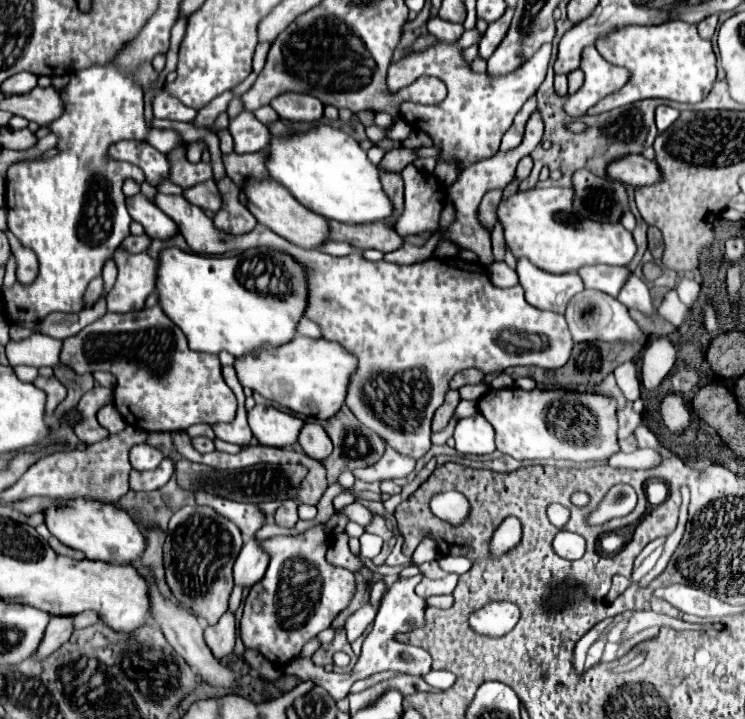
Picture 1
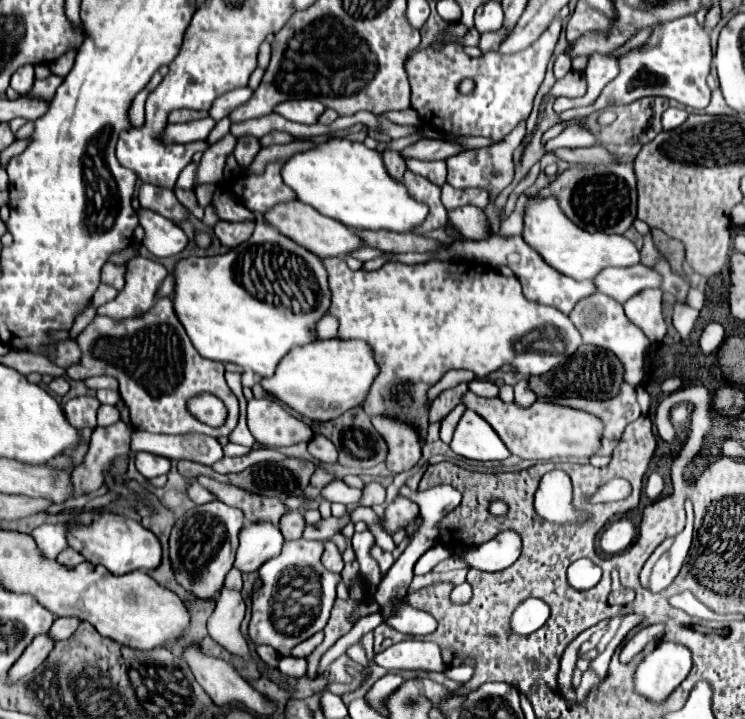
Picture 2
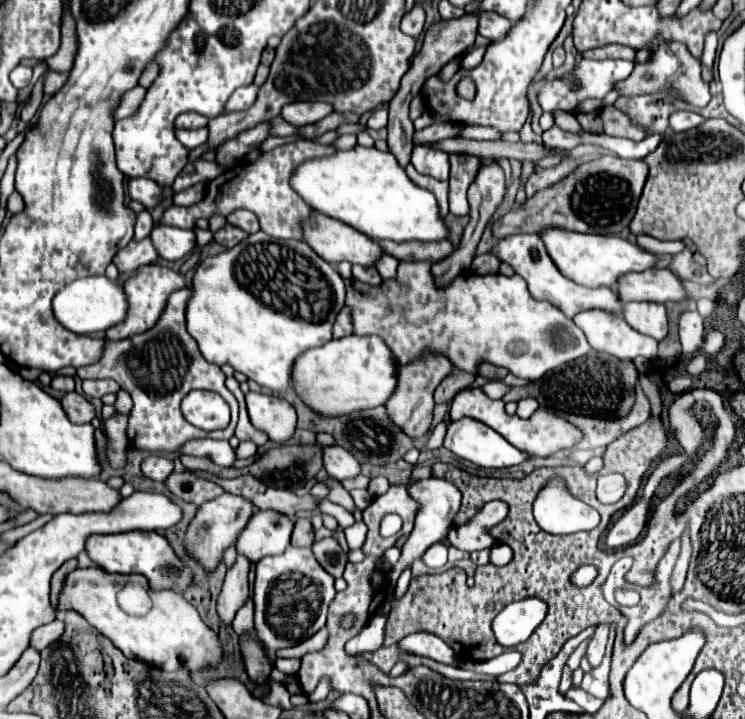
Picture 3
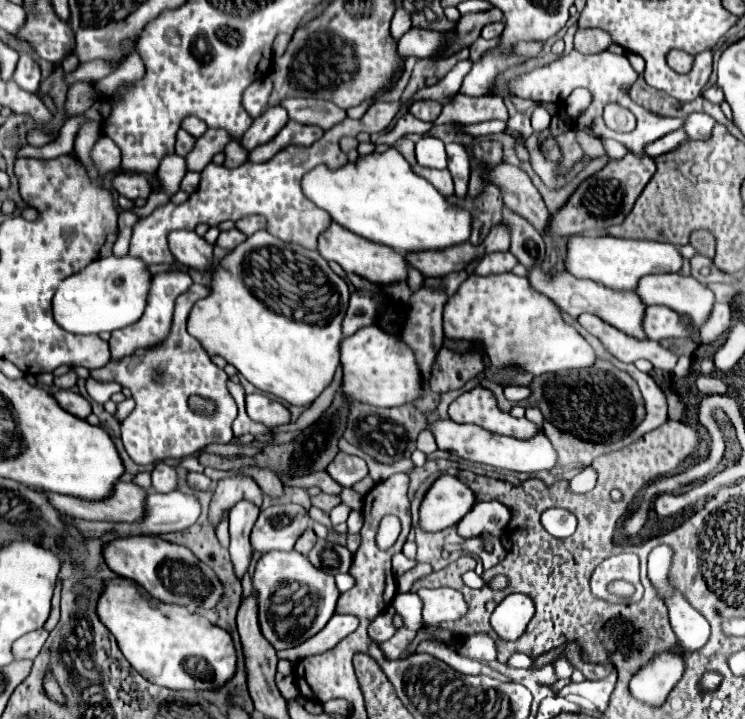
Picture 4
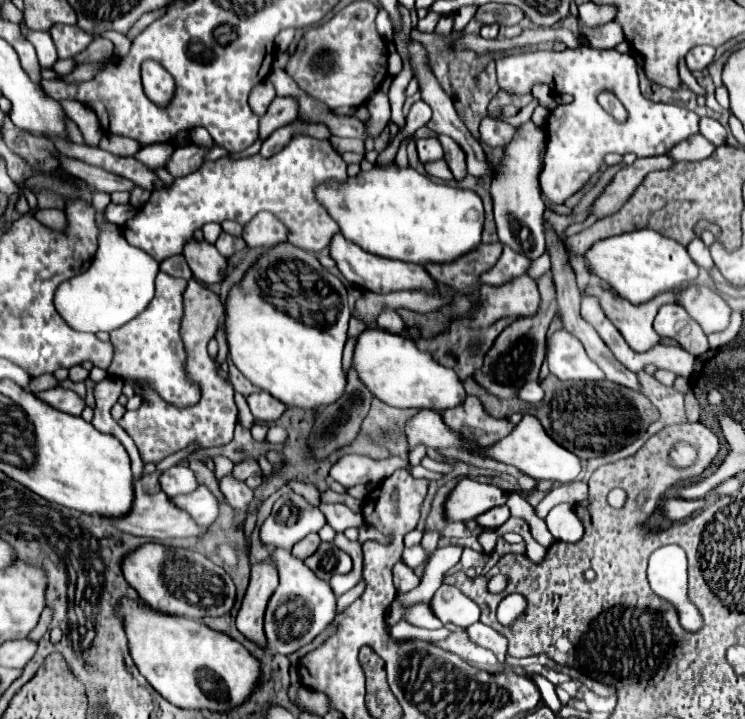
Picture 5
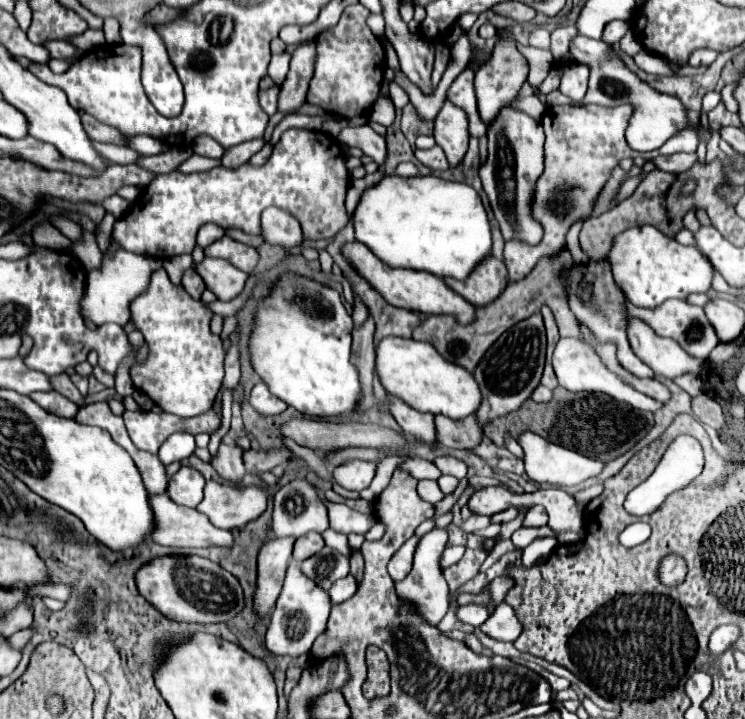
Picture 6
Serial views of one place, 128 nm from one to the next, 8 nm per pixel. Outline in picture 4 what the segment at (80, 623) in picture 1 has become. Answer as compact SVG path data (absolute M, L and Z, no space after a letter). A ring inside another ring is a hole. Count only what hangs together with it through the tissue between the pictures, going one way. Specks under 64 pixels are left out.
M40 628L40 630L34 630L34 632L28 632L26 636L22 636L20 640L16 640L14 644L14 652L16 652L16 658L30 658L34 660L38 656L38 652L42 650L46 638L48 638L48 630Z

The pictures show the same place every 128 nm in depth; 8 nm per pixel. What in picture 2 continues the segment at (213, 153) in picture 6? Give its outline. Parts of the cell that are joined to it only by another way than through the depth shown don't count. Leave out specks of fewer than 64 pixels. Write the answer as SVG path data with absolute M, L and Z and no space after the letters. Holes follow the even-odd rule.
M172 110L168 114L168 122L190 122L198 118L206 118L208 112L198 112L198 110Z

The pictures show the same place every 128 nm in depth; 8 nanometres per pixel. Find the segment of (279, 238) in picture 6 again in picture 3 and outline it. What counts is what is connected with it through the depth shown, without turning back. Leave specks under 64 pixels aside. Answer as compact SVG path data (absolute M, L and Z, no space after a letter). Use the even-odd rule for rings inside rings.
M234 210L230 216L226 216L226 220L232 226L238 226L238 228L246 230L248 234L254 234L254 232L260 230L258 228L258 218L252 212L248 212L248 210Z

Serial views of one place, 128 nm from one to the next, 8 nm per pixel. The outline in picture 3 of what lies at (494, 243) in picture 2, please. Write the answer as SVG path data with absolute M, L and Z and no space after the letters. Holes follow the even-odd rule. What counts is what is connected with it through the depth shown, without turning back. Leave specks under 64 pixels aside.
M512 234L512 236L506 236L506 238L502 238L490 252L492 252L496 258L500 258L502 262L510 264L510 266L514 268L514 272L526 280L528 290L530 290L530 294L532 294L536 300L544 300L544 302L554 304L554 306L560 308L568 318L572 318L574 314L578 314L578 312L582 312L582 310L588 310L588 308L604 308L604 310L622 314L620 300L618 300L618 296L616 296L616 292L614 292L612 288L606 288L606 286L586 288L586 286L578 286L578 284L572 282L570 278L562 276L562 274L558 272L558 268L554 266L552 258L548 256L548 252L546 252L542 240L540 240L536 234ZM382 254L378 260L376 260L376 270L380 272L382 278L394 278L398 266L398 260L390 254Z

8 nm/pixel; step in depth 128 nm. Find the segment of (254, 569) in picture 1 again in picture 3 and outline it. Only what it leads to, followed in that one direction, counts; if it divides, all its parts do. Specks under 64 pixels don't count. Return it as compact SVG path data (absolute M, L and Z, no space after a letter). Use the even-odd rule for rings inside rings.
M258 510L236 540L236 552L252 564L270 554L282 554L290 544L292 518L270 510Z

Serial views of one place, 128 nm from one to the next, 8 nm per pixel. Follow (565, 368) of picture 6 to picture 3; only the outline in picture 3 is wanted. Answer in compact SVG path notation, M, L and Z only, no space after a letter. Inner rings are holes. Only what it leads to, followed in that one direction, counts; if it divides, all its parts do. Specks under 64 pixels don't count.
M400 262L396 278L382 280L378 286L364 284L356 278L346 280L346 306L352 310L352 326L356 336L380 336L390 348L396 366L402 368L410 360L414 362L420 354L432 352L450 358L450 362L470 374L478 374L478 366L482 362L490 362L494 366L508 368L514 376L526 380L538 380L548 370L554 370L568 360L576 360L578 356L588 354L590 344L576 328L576 324L566 318L556 306L548 302L534 300L520 276L502 276L502 274L460 274L446 288L438 288L434 284L434 276L430 272L430 262Z

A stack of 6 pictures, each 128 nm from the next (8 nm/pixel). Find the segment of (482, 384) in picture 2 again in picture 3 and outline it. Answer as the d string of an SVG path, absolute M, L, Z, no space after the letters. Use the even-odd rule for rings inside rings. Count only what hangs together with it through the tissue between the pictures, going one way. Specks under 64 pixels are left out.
M486 382L484 386L480 386L482 390L484 390L484 394L488 396L488 398L492 398L492 400L496 400L496 398L502 398L506 392L508 392L508 384L504 384L504 382Z

